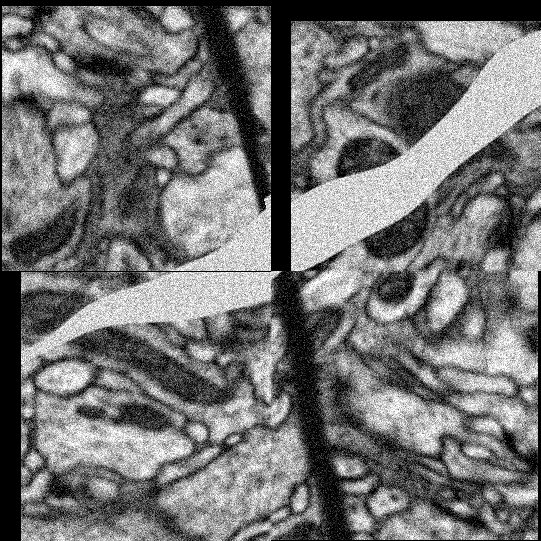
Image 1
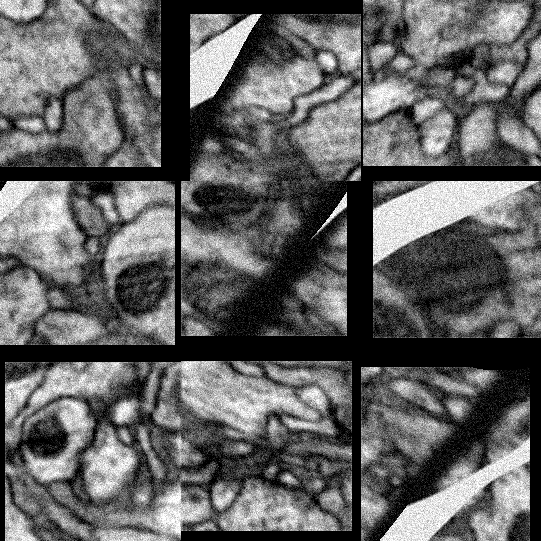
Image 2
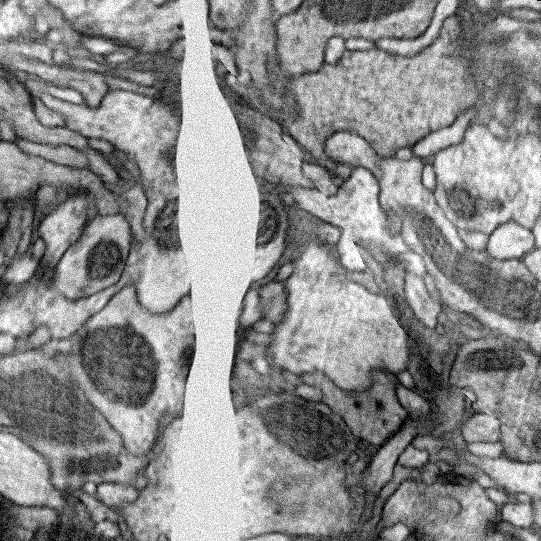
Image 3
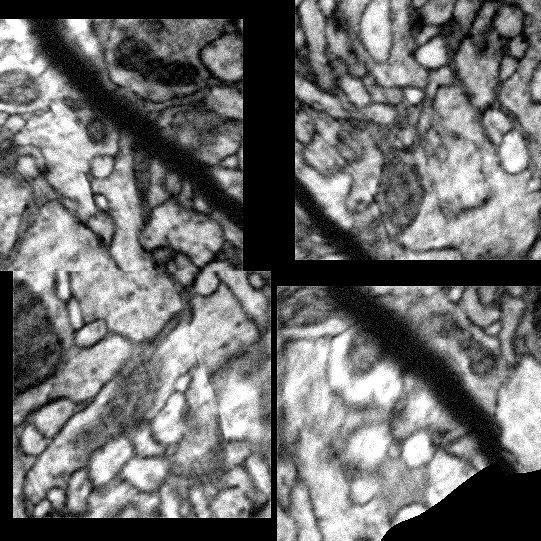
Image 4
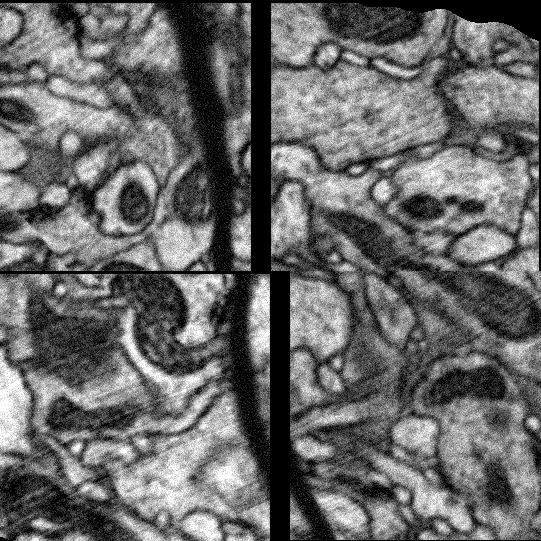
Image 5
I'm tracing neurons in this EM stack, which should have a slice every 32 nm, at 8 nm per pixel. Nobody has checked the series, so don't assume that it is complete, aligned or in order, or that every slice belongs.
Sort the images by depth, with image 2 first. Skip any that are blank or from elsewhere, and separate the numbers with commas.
2, 3, 1, 5, 4

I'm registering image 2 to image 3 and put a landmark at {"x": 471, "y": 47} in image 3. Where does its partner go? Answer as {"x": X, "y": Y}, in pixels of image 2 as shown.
{"x": 311, "y": 171}

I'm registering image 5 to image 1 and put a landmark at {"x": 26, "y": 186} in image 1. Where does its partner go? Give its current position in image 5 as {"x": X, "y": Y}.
{"x": 471, "y": 437}

